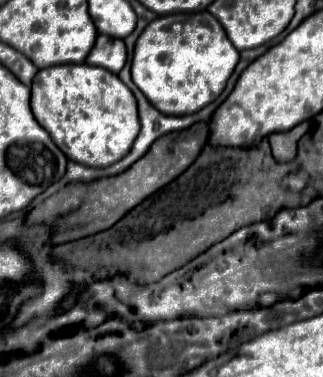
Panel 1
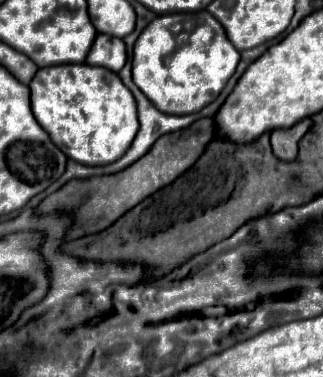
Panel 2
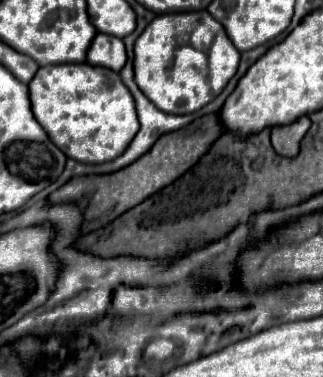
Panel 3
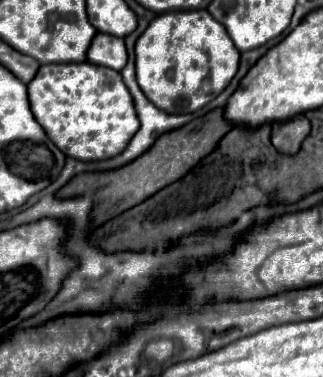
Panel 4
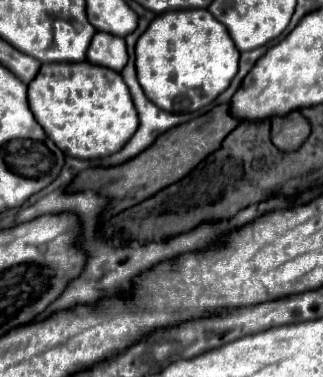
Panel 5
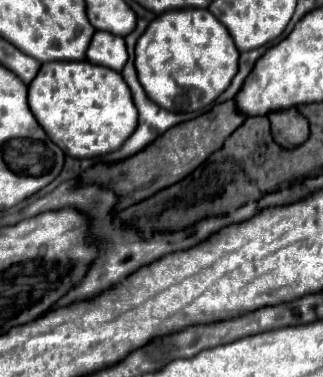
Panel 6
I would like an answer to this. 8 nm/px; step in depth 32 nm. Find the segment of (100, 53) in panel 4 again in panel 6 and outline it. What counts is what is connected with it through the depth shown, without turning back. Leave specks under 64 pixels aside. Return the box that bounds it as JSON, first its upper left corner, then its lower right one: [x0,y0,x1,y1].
[86,32,128,70]

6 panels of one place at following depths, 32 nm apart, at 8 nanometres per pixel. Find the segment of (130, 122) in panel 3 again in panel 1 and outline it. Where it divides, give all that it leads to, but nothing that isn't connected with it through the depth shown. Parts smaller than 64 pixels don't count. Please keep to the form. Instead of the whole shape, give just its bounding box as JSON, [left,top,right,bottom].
[32,64,140,168]

